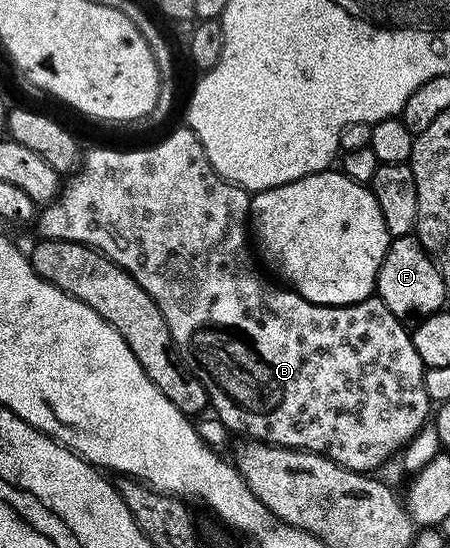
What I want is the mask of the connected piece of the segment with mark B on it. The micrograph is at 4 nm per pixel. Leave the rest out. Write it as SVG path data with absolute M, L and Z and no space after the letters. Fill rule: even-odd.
M182 125L179 131L174 131L167 139L160 140L155 147L142 147L139 151L117 151L114 147L98 147L87 155L85 152L81 156L80 166L67 179L70 180L61 184L54 202L45 204L37 212L37 234L43 239L63 239L95 247L113 263L123 267L146 290L148 297L156 301L160 313L164 313L164 321L168 321L168 329L172 333L178 358L204 385L210 398L209 406L212 411L214 407L219 421L228 430L239 431L242 437L275 443L277 447L314 451L350 471L374 473L381 463L388 462L393 455L395 458L406 446L406 442L431 418L432 400L428 397L428 389L424 389L427 368L423 367L420 361L420 353L416 353L416 345L407 324L401 323L390 312L388 305L384 305L384 301L377 297L359 303L348 303L344 307L326 307L322 303L308 301L293 289L277 287L276 284L262 279L261 273L254 268L254 263L250 260L250 247L246 244L251 192L244 187L237 187L218 174L218 170L208 161L202 142L189 126Z

